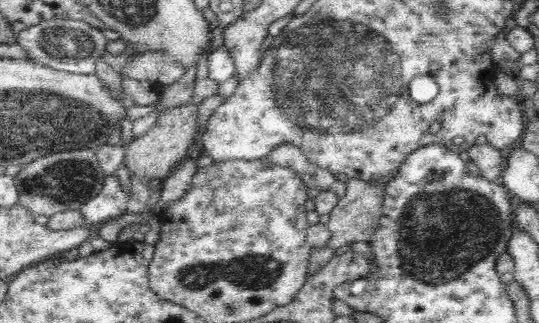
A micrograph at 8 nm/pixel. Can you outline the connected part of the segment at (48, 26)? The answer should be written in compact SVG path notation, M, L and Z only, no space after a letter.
M52 19L24 29L18 36L18 43L33 63L71 74L96 75L96 62L106 52L108 40L102 30L83 20Z

